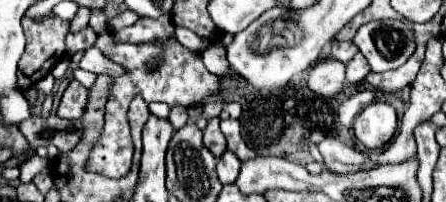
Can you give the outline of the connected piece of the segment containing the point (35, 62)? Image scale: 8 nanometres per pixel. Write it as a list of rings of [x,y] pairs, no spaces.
[[[47,16],[41,20],[23,18],[23,30],[27,36],[25,52],[19,60],[17,88],[29,90],[41,76],[37,76],[47,62],[55,66],[65,56],[65,36],[69,32],[69,20]]]

